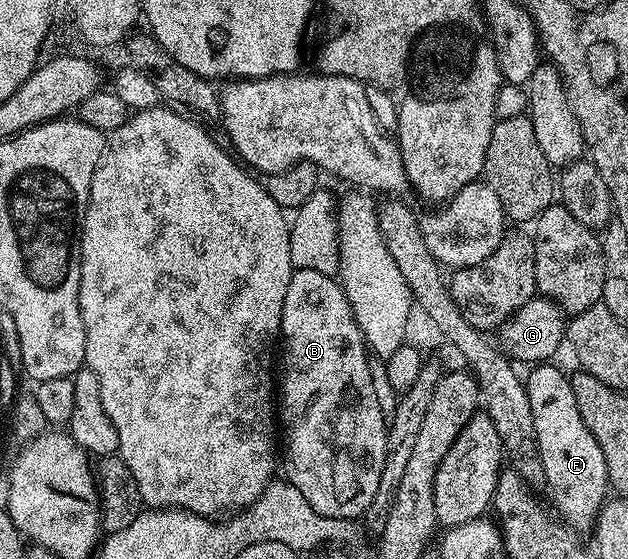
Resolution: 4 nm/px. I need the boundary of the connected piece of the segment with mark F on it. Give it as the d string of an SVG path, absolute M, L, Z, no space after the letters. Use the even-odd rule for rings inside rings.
M537 363L524 378L527 399L531 403L531 416L535 418L535 439L539 443L539 455L543 463L543 475L547 494L553 500L556 516L570 530L592 530L593 522L610 488L607 463L595 435L591 435L582 416L579 403L575 403L575 391L566 372L552 363ZM557 508L557 509L556 509Z

